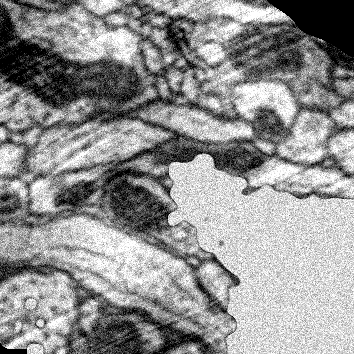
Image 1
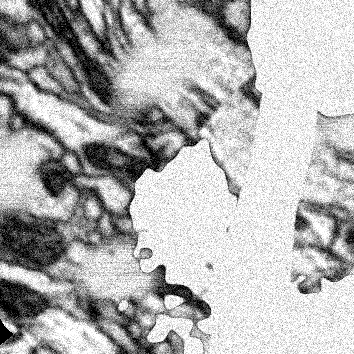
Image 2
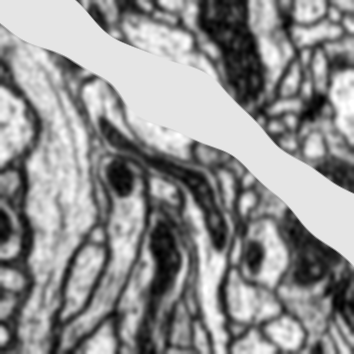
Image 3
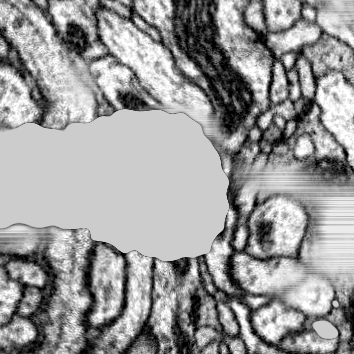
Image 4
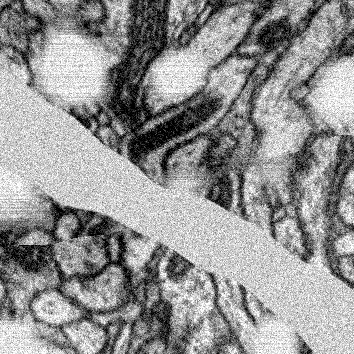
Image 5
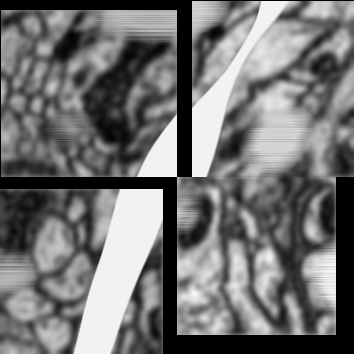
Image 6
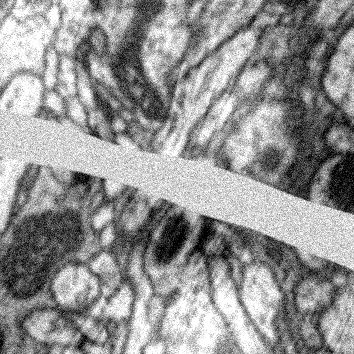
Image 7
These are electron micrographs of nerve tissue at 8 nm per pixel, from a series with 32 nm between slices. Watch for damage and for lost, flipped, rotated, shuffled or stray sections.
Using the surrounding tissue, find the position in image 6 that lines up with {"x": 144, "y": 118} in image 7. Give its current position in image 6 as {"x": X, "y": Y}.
{"x": 105, "y": 144}

